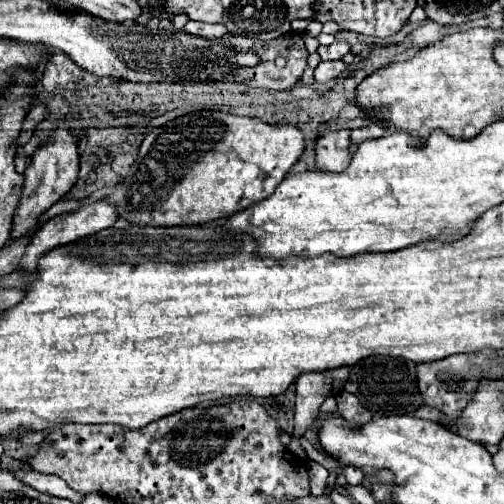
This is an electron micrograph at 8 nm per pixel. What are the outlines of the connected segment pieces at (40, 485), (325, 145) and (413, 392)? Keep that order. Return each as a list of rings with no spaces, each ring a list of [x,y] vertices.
[[[18,471],[16,477],[22,483],[26,483],[26,485],[30,485],[30,487],[42,491],[42,493],[50,493],[54,497],[64,497],[64,499],[70,499],[74,503],[82,503],[82,499],[86,497],[84,493],[70,489],[66,483],[62,483],[62,479],[52,477],[52,475],[42,475],[42,473],[36,473],[36,471],[26,471],[26,473]]]
[[[350,129],[326,131],[316,141],[316,163],[324,171],[342,171],[350,163]]]
[[[368,357],[350,367],[350,377],[344,385],[346,391],[356,395],[360,403],[374,415],[412,415],[422,405],[422,397],[416,387],[416,363],[392,357]]]

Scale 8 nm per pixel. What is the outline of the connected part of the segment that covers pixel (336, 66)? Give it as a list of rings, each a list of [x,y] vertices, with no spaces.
[[[322,61],[318,67],[316,67],[316,73],[314,73],[314,79],[316,83],[328,83],[328,81],[334,81],[338,79],[344,71],[346,71],[346,63],[344,61]]]

